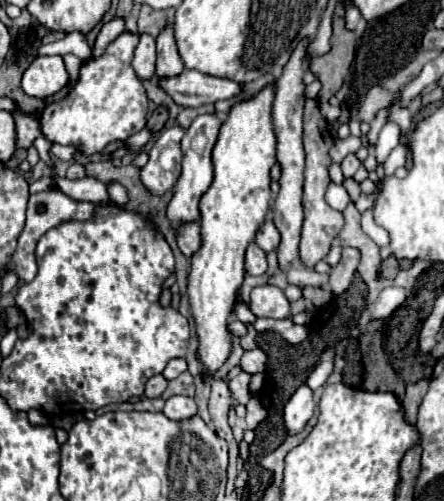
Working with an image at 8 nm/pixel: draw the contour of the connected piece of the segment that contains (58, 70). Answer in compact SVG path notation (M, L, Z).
M41 55L23 73L21 89L31 97L45 99L57 93L59 89L63 89L67 81L69 77L67 77L61 57L59 55Z

